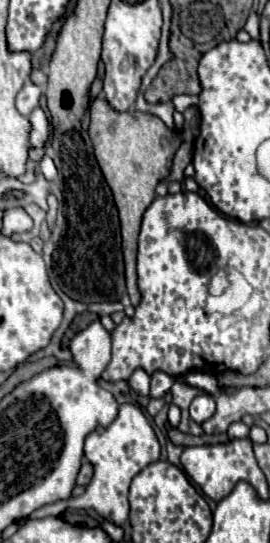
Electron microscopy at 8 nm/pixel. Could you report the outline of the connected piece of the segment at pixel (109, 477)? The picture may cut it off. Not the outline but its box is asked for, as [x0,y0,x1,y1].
[31,402,161,524]

